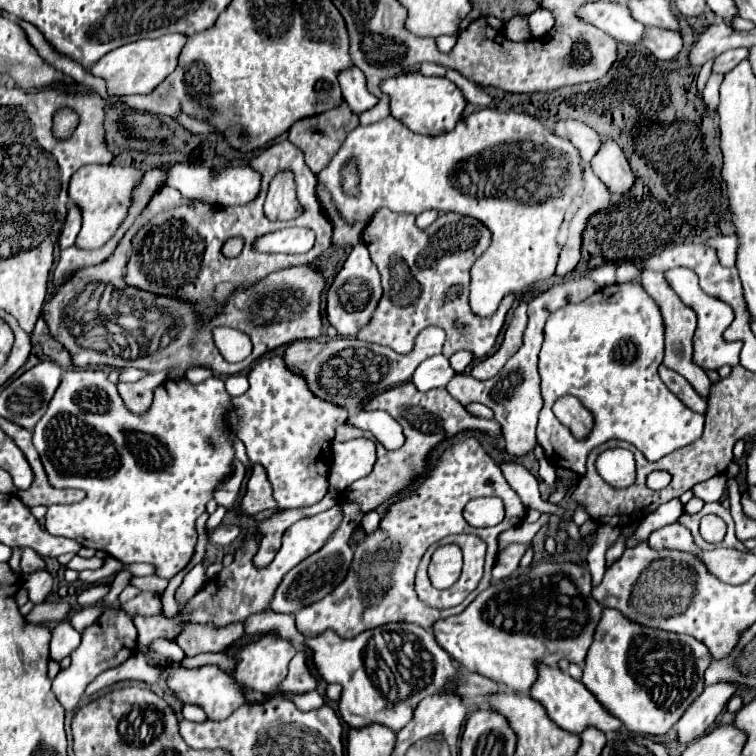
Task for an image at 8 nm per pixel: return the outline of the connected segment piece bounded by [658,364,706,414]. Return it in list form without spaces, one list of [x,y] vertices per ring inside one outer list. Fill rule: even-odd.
[[[664,364],[658,368],[658,372],[660,372],[660,378],[664,380],[664,384],[670,388],[670,392],[674,396],[678,396],[682,400],[682,404],[686,404],[690,410],[694,410],[698,414],[704,414],[706,400],[696,394],[696,390],[688,384],[688,380],[684,376],[680,376],[678,372],[666,368]]]

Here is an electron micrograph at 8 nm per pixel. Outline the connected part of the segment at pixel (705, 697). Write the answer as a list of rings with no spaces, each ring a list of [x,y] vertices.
[[[730,684],[706,686],[700,694],[700,700],[696,700],[696,704],[692,704],[692,708],[688,708],[688,712],[678,720],[676,740],[680,744],[690,744],[692,740],[704,736],[712,728],[716,716],[722,712],[724,704],[732,698],[734,692],[736,688],[732,688]]]

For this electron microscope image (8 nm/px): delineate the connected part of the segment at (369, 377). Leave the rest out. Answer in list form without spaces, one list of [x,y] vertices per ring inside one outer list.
[[[426,328],[416,338],[414,352],[408,356],[400,356],[390,348],[378,344],[366,344],[358,338],[336,338],[328,342],[318,342],[318,340],[290,342],[282,358],[296,376],[302,376],[306,380],[314,396],[330,404],[342,406],[346,410],[356,410],[364,402],[368,402],[368,398],[372,400],[374,396],[378,396],[382,390],[408,382],[420,362],[442,352],[442,344],[444,344],[444,332],[440,332],[440,328]]]

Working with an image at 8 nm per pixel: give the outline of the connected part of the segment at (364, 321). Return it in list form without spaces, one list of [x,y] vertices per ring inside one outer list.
[[[358,244],[346,258],[342,270],[338,272],[328,290],[328,322],[342,336],[356,336],[364,326],[370,324],[380,298],[382,298],[382,284],[378,268],[370,260],[368,248],[364,244]]]

